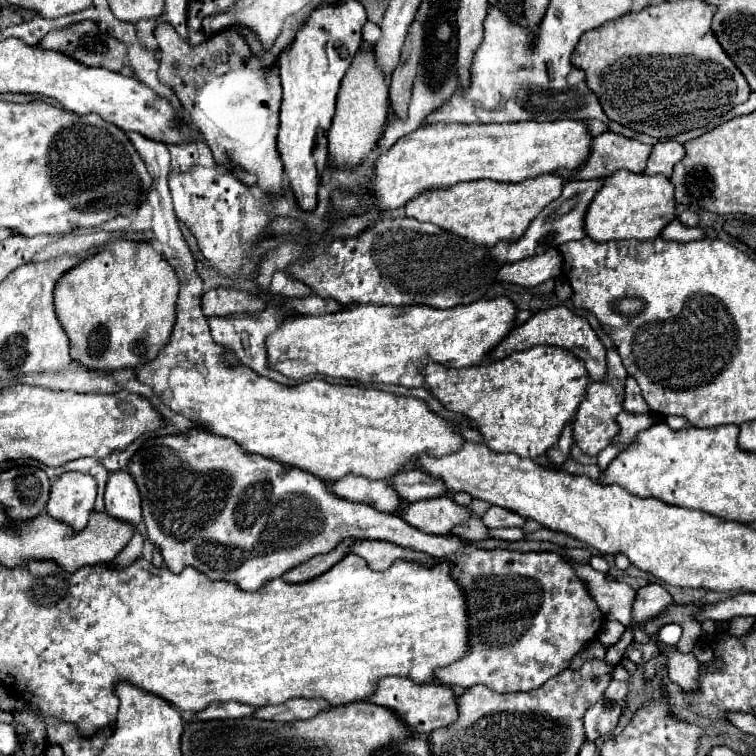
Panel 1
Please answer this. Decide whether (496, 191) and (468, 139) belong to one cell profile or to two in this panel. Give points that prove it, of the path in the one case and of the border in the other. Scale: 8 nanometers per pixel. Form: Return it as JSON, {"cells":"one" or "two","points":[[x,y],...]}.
{"cells":"two","points":[[434,191],[445,190],[445,188],[452,188],[455,184],[478,179],[519,183],[548,175]]}

